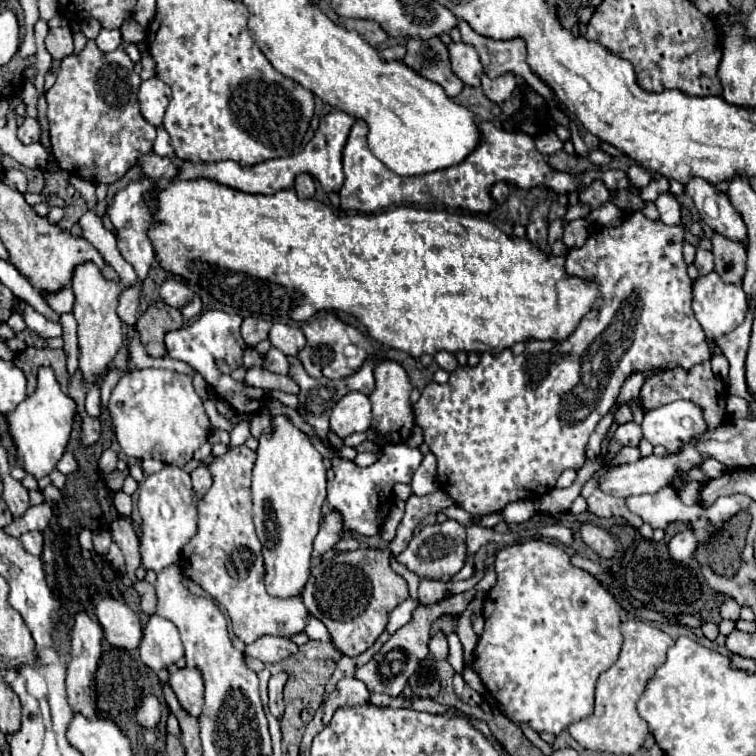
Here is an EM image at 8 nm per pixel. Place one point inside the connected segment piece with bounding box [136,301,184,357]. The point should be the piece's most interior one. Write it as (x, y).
(159, 318)

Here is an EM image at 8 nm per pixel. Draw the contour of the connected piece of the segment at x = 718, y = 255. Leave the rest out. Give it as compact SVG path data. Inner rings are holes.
M714 233L712 243L716 273L722 277L722 281L742 283L742 277L746 275L746 249L740 243L728 241L718 233Z

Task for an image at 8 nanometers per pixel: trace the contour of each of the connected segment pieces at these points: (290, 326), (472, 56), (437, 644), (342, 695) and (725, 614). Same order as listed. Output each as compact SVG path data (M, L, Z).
M274 323L268 335L270 343L286 355L298 355L298 351L306 345L306 337L294 323Z
M460 41L460 43L450 43L448 51L450 51L452 69L462 79L462 83L466 87L480 87L482 63L480 63L474 47Z
M436 633L432 639L430 639L430 655L436 659L436 661L444 661L448 657L448 643L446 643L446 635L444 633Z
M354 677L342 679L338 681L334 693L324 701L324 725L330 723L332 715L336 709L340 707L358 707L358 705L366 705L370 701L370 693L366 689L366 685Z
M728 599L722 603L720 607L720 615L722 619L730 619L730 621L736 621L740 617L740 605L734 601L734 599Z

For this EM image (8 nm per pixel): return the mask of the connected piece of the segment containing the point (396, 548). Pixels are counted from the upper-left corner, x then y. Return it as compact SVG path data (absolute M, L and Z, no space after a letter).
M442 489L430 495L410 495L406 501L406 513L402 523L398 525L398 535L384 549L356 549L338 553L330 559L322 559L312 567L310 579L302 591L302 601L306 609L320 619L326 629L330 629L330 637L334 647L348 657L358 657L366 649L374 645L374 641L386 631L388 617L394 607L408 599L408 583L402 575L394 573L390 567L390 557L396 557L402 549L406 549L408 541L416 525L430 513L438 513L442 507L456 505L456 501L444 493Z

